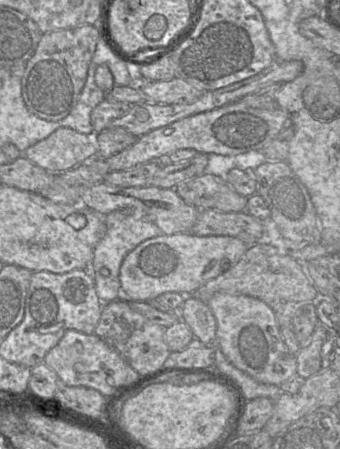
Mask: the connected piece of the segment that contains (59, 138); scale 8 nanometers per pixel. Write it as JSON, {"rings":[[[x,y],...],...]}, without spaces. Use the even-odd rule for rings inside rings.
{"rings":[[[62,127],[27,148],[22,155],[50,173],[60,173],[94,159],[98,149],[94,136]]]}

